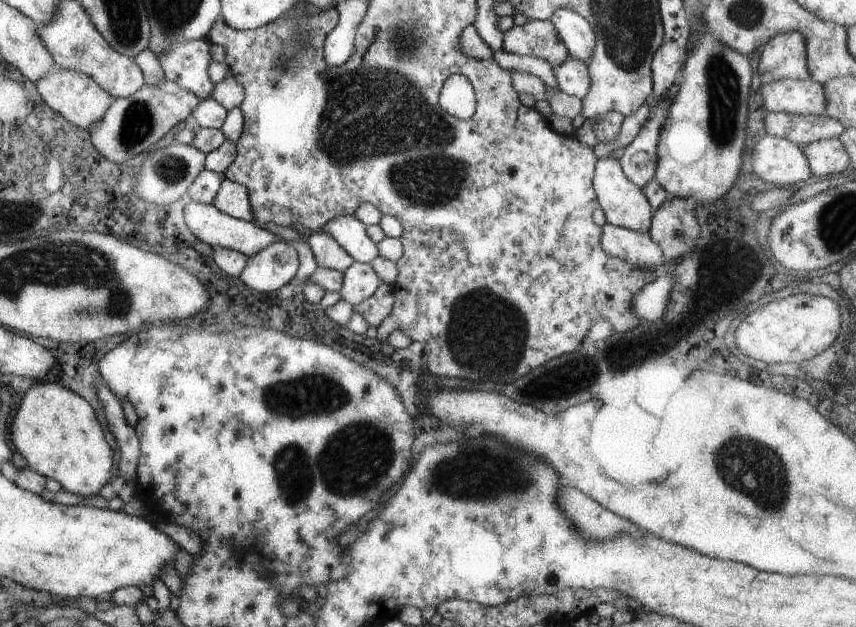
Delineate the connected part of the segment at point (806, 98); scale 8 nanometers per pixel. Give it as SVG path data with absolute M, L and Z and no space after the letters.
M775 80L760 84L759 96L765 110L794 115L821 116L825 112L823 88L809 80Z

